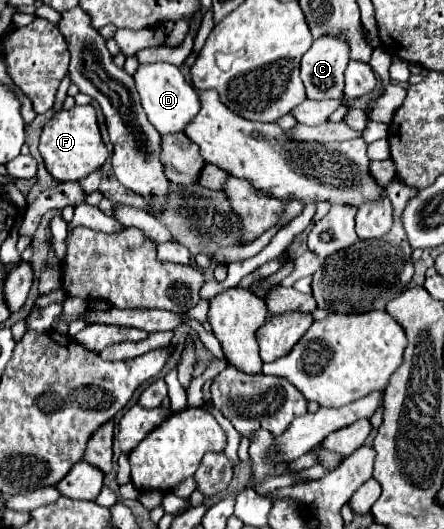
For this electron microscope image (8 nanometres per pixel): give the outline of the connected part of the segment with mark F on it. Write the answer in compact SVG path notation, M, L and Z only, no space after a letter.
M73 106L71 110L61 110L57 112L41 130L41 140L39 140L39 152L45 162L47 172L57 180L81 180L89 176L91 172L99 170L109 152L103 144L99 126L97 126L97 114L93 106Z

